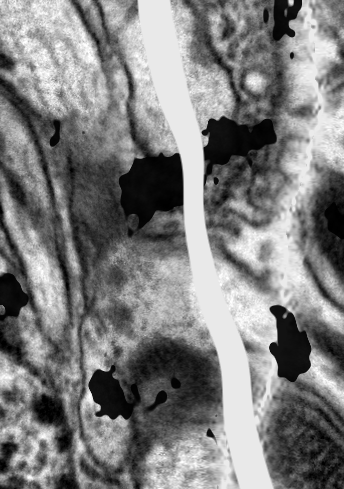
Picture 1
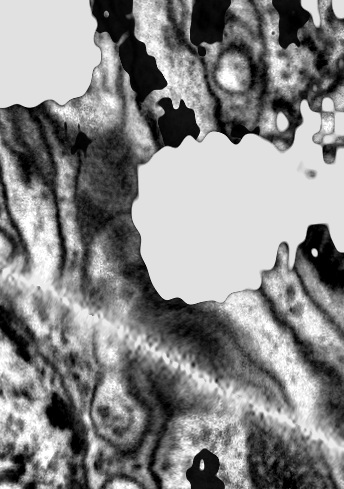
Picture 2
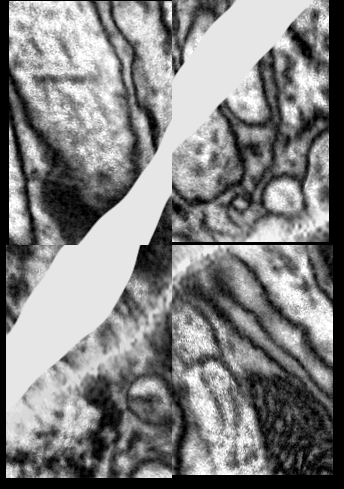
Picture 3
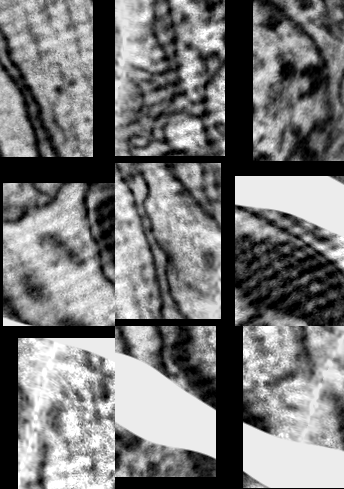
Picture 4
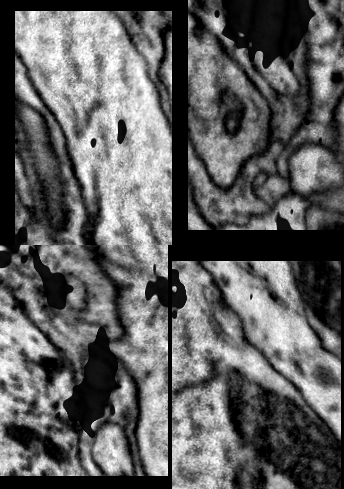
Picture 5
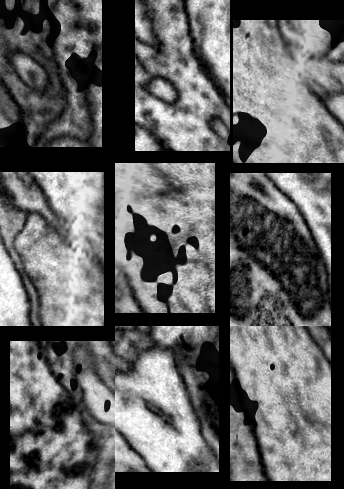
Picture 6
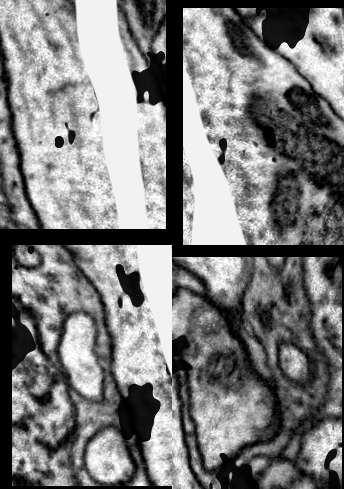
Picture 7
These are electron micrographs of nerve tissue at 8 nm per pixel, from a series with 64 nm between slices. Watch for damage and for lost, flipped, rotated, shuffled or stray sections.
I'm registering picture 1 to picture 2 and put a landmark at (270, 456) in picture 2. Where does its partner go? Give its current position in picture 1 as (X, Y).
(292, 433)

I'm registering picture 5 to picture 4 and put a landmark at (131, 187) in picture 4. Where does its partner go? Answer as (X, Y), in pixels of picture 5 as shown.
(146, 55)

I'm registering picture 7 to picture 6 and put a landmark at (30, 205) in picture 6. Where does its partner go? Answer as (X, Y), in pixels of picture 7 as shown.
(176, 279)

